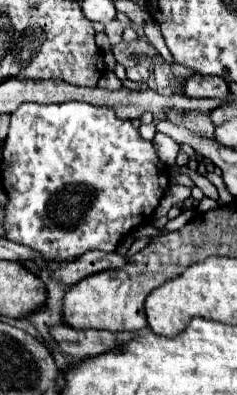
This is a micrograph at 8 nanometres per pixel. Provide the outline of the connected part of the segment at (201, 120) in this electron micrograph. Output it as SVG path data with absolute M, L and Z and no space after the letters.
M167 112L167 118L175 124L185 124L191 132L213 138L213 122L209 114L193 114L193 112Z

